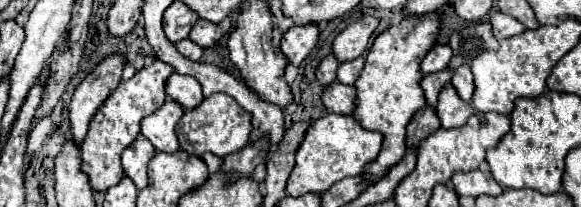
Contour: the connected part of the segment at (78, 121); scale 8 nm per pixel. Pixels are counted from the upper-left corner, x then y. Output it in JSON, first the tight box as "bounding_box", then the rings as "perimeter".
{"bounding_box":[70,55,124,147],"perimeter":[[[120,55],[106,57],[74,91],[70,101],[70,139],[76,147],[88,133],[90,121],[94,119],[98,107],[108,99],[108,95],[118,87],[124,69],[124,59]]]}

